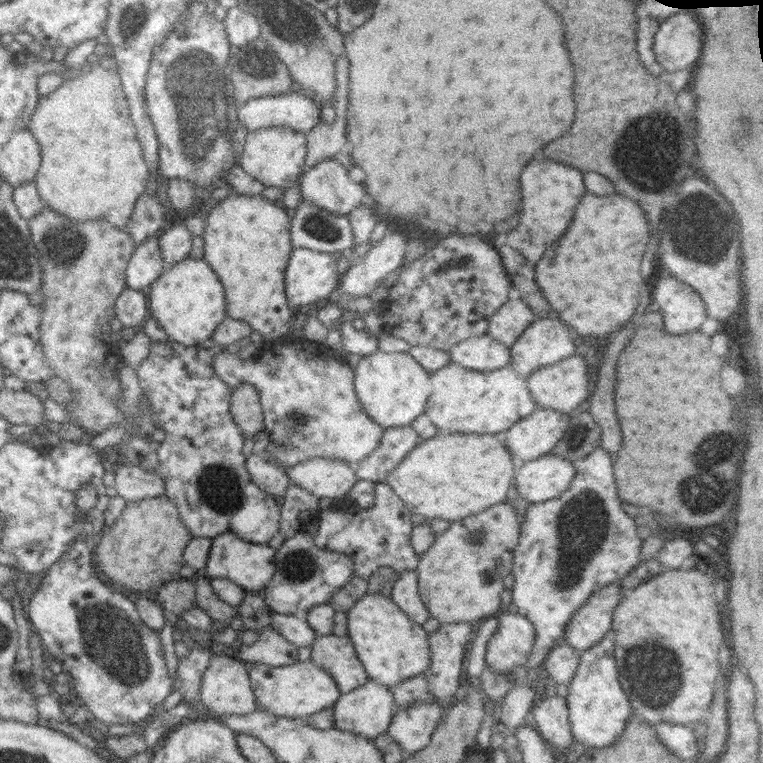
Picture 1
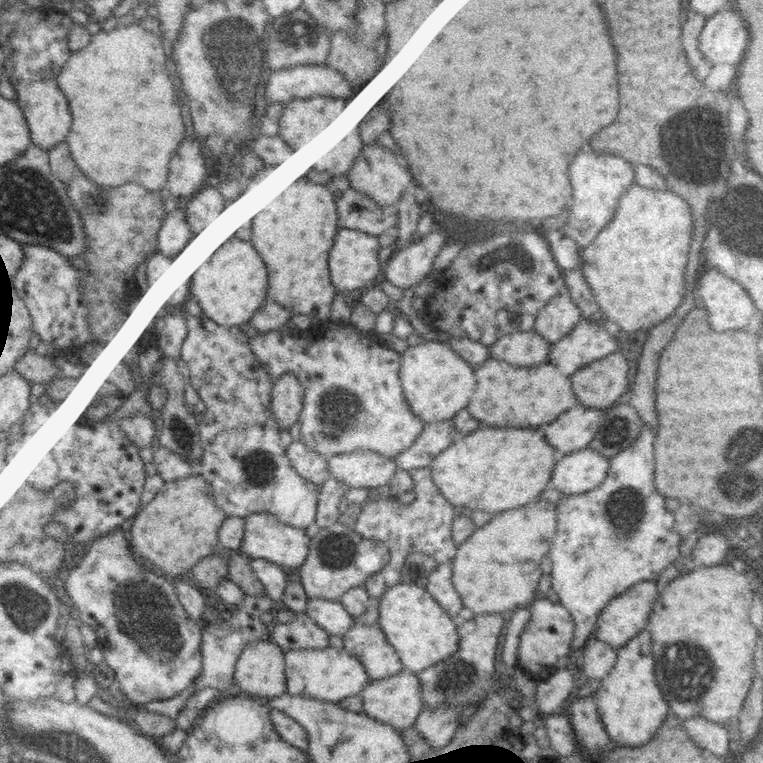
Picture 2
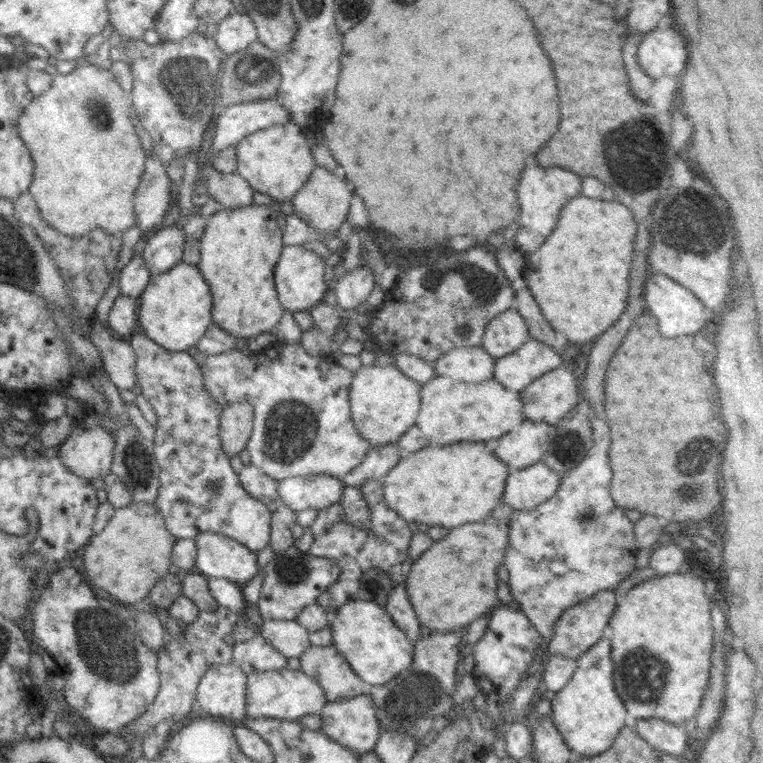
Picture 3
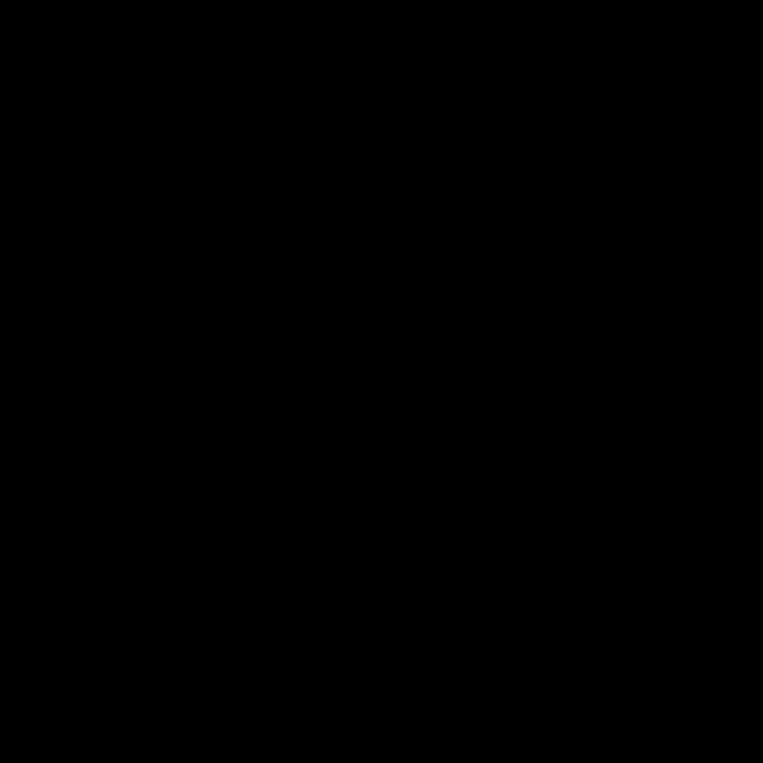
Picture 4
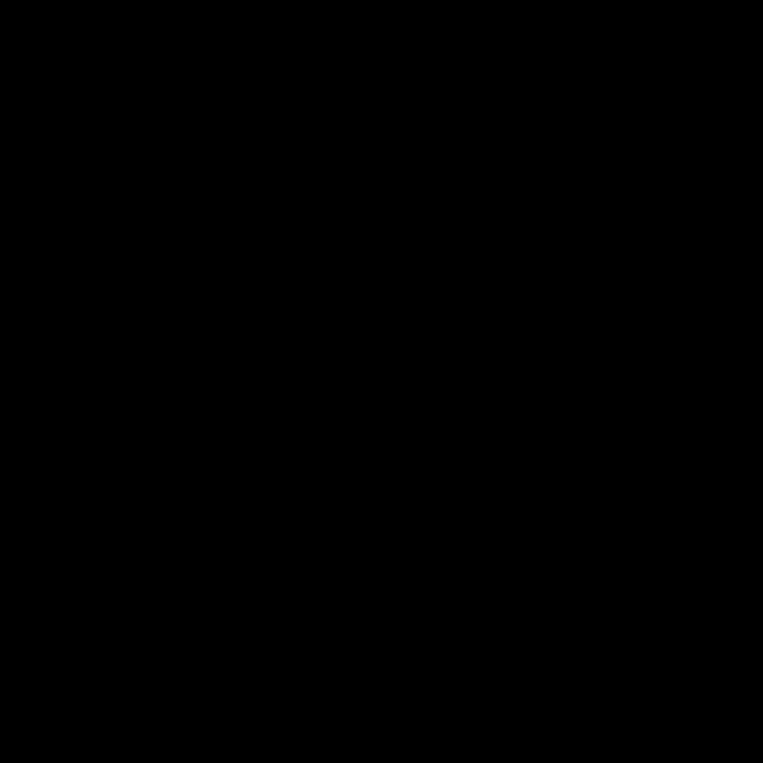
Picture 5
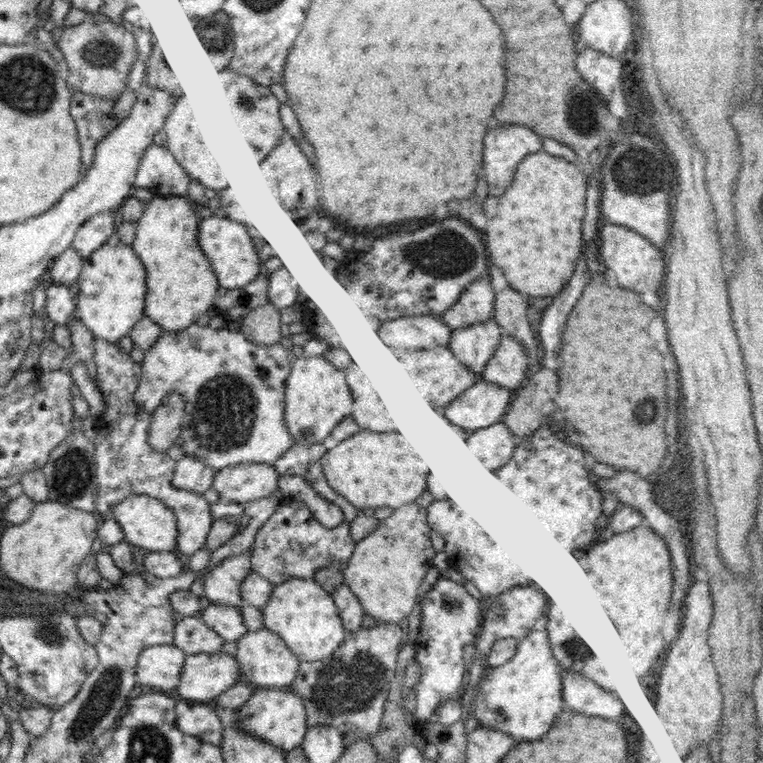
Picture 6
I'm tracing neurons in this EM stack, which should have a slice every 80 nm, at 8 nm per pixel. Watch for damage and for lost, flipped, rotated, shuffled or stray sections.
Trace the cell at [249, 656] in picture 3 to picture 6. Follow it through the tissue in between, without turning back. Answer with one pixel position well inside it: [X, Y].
[191, 636]

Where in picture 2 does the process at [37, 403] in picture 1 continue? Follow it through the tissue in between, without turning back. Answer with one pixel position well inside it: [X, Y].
[38, 370]

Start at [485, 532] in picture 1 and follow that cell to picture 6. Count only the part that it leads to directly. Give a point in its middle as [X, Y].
[384, 572]

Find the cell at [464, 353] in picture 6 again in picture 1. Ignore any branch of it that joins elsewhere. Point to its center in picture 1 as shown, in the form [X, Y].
[548, 340]

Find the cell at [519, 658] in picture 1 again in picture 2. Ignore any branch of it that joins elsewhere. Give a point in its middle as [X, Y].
[548, 637]

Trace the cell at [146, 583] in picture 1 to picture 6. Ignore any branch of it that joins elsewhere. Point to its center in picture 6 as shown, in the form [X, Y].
[41, 555]

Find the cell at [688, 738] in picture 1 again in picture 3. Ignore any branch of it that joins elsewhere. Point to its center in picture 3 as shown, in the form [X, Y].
[662, 735]

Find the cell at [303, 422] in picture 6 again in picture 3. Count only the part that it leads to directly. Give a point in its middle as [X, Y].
[385, 404]

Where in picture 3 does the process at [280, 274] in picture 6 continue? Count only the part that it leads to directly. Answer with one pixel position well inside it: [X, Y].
[351, 290]

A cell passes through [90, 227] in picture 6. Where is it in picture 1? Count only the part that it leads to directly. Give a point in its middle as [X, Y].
[175, 242]

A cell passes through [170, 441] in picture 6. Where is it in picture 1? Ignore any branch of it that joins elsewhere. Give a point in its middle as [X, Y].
[246, 409]

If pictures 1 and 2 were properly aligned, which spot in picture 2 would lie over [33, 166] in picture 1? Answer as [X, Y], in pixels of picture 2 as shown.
[67, 122]

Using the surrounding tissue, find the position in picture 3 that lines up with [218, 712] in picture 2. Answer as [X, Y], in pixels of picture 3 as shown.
[183, 734]

